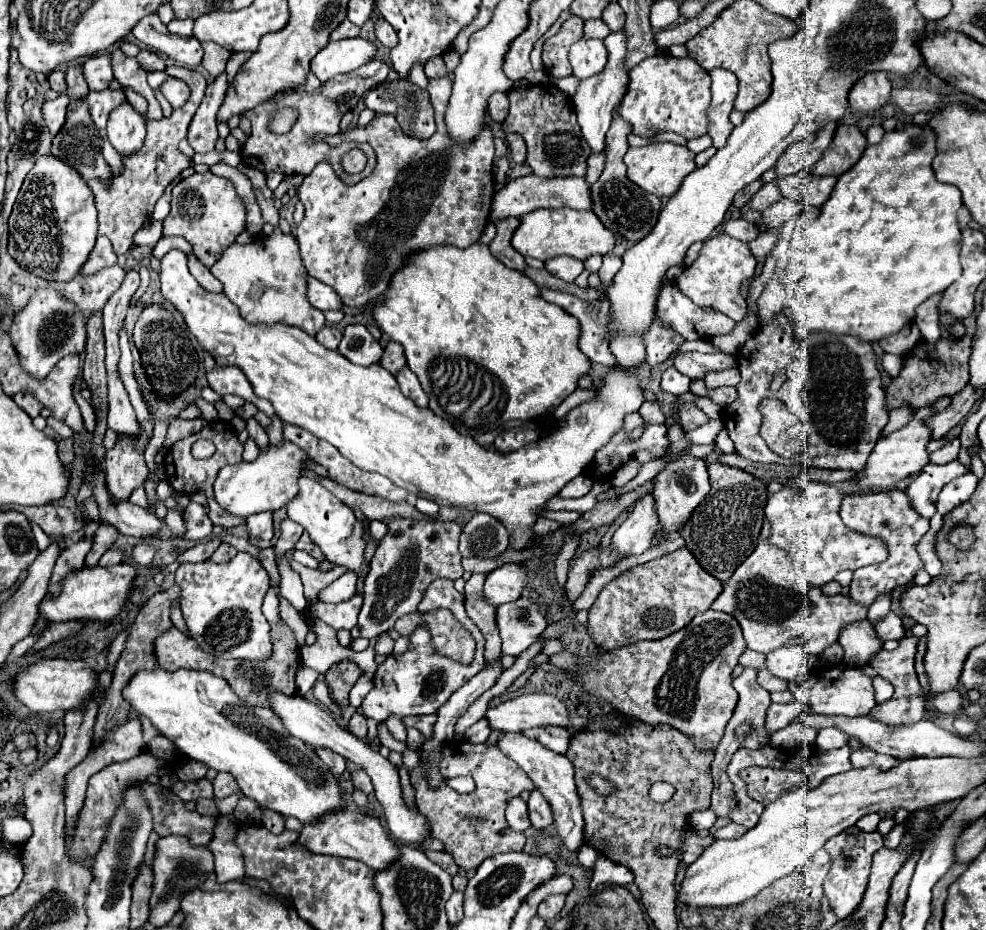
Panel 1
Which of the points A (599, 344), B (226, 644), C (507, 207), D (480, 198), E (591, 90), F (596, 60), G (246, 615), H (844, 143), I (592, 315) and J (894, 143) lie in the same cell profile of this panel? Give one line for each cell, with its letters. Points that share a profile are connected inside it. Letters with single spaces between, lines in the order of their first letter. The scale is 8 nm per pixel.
A I
B G
C
D
E
F
H
J

